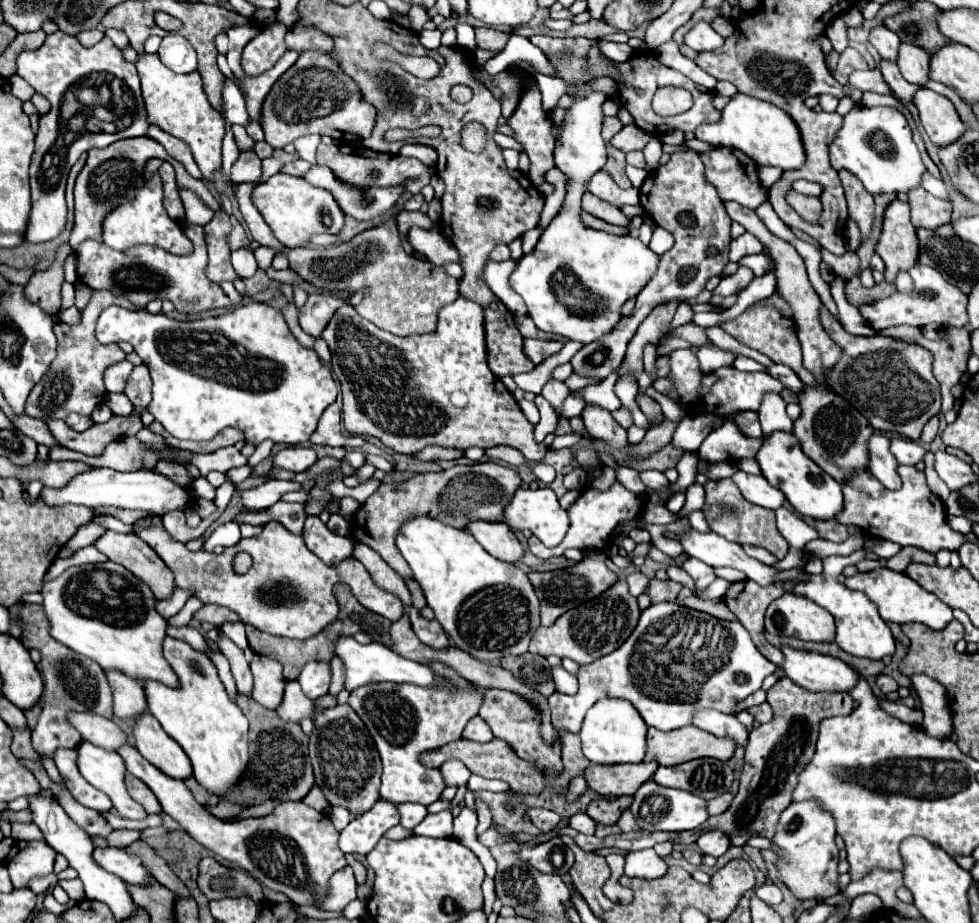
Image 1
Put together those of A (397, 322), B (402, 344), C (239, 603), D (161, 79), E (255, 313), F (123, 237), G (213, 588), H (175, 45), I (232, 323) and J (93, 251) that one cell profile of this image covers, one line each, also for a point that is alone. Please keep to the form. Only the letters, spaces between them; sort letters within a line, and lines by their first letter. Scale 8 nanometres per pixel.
A
B
C G
D
E I
F
H
J

